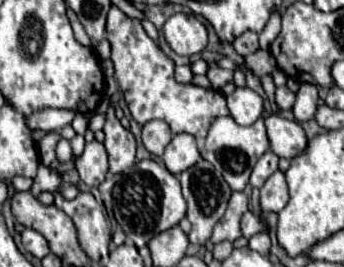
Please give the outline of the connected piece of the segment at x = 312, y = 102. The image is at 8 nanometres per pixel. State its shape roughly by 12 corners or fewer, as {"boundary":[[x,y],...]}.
{"boundary":[[300,84],[292,108],[296,122],[312,120],[318,106],[314,84]]}

